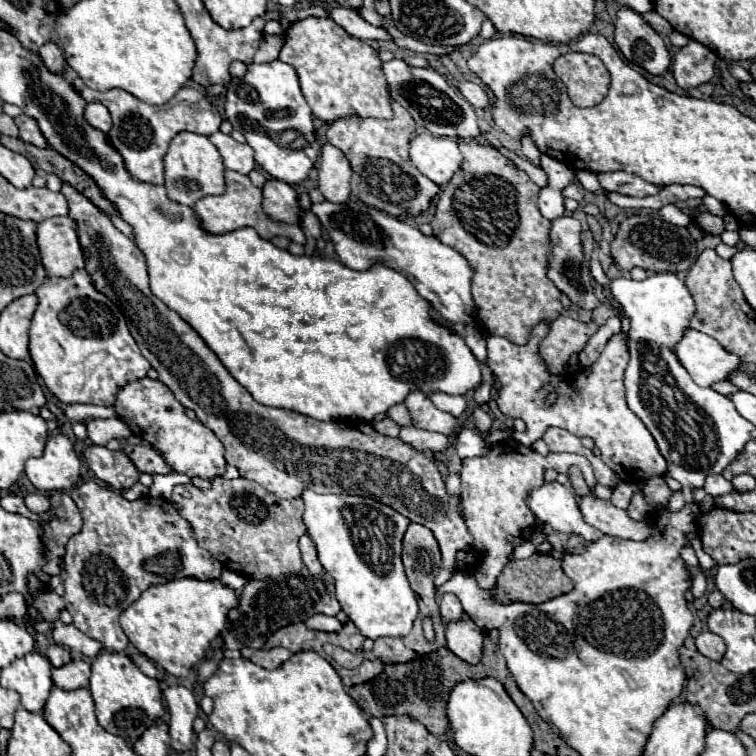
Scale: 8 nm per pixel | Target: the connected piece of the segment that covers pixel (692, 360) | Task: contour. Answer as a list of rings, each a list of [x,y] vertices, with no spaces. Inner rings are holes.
[[[690,329],[676,345],[676,355],[700,387],[720,383],[742,367],[742,359],[738,359],[738,355],[726,351],[716,339],[710,339],[710,335],[694,329]]]

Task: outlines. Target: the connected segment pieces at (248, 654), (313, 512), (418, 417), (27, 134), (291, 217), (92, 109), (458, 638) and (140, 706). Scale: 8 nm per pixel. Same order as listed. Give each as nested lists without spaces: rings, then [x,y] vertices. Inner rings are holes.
[[[244,647],[240,653],[248,661],[252,661],[252,663],[256,663],[260,667],[266,667],[266,669],[276,669],[286,659],[292,657],[292,651],[288,651],[284,647],[274,647],[274,649],[250,649],[250,647]]]
[[[310,489],[302,493],[306,511],[304,523],[308,527],[308,535],[316,543],[318,559],[322,567],[336,579],[336,599],[342,605],[342,611],[354,621],[360,633],[368,639],[378,637],[404,637],[410,633],[414,619],[418,617],[418,603],[410,583],[404,575],[402,567],[402,537],[408,527],[408,519],[394,511],[392,507],[378,503],[370,497],[356,497],[356,495],[320,495]]]
[[[414,391],[406,397],[404,405],[408,407],[410,415],[412,415],[412,423],[418,429],[426,429],[426,431],[436,431],[436,433],[444,433],[450,435],[456,429],[456,417],[452,417],[450,413],[444,413],[440,409],[434,407],[434,403],[420,391]]]
[[[18,115],[14,121],[16,121],[16,125],[20,127],[20,139],[22,139],[22,141],[32,143],[32,145],[36,145],[36,147],[48,147],[46,137],[42,135],[36,119],[30,119],[28,115]]]
[[[270,179],[270,181],[266,181],[262,195],[264,195],[262,207],[272,219],[296,223],[296,225],[300,223],[302,209],[298,207],[298,195],[288,183],[278,181],[278,179]]]
[[[88,103],[84,115],[86,115],[86,123],[90,123],[94,129],[100,129],[100,131],[108,133],[108,129],[112,125],[112,119],[110,119],[110,113],[108,113],[108,109],[104,105]]]
[[[460,619],[446,625],[446,643],[466,663],[478,663],[482,659],[482,631],[472,619]]]
[[[104,651],[94,657],[90,693],[96,703],[98,723],[106,731],[124,737],[128,743],[136,743],[146,731],[146,727],[152,727],[154,723],[162,721],[166,713],[162,705],[162,691],[158,679],[146,677],[126,653]]]

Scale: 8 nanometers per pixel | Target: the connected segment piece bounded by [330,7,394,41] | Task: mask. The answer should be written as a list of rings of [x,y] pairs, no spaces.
[[[332,7],[330,9],[330,17],[340,25],[344,27],[350,35],[366,41],[366,39],[378,39],[378,41],[394,41],[390,31],[386,27],[376,27],[376,25],[370,25],[368,21],[364,21],[358,11],[354,9],[348,9],[348,7]]]

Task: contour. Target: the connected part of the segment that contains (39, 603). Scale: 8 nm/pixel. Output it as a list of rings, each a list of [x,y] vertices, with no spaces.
[[[42,591],[36,599],[34,599],[34,609],[40,613],[40,617],[48,623],[54,623],[58,619],[58,611],[66,605],[64,599],[52,591]]]

